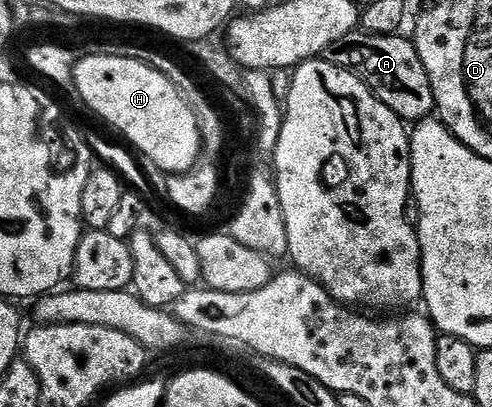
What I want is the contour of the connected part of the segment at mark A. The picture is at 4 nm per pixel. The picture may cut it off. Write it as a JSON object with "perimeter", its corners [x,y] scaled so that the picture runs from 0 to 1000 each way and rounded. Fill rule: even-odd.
{"perimeter":[[[720,79],[697,88],[697,98],[681,98],[681,108],[661,123],[657,140],[661,150],[730,187],[756,216],[758,233],[795,265],[795,275],[803,275],[825,302],[846,305],[882,278],[876,197],[837,101],[829,91],[815,91],[813,81]]]}

